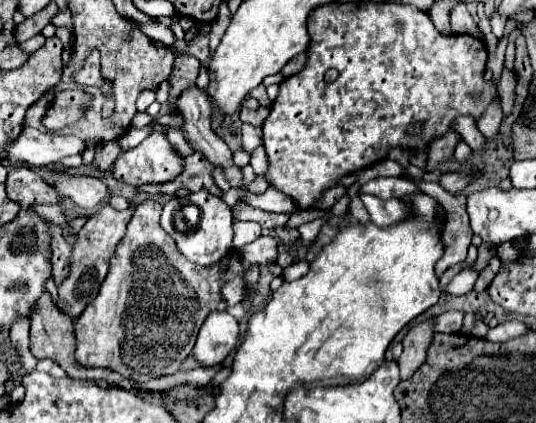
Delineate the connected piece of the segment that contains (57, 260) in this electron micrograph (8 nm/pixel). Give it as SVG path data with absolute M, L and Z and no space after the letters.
M49 222L48 226L52 236L52 275L56 285L59 285L65 279L69 271L68 260L71 256L72 246L63 238L62 230L58 225Z

